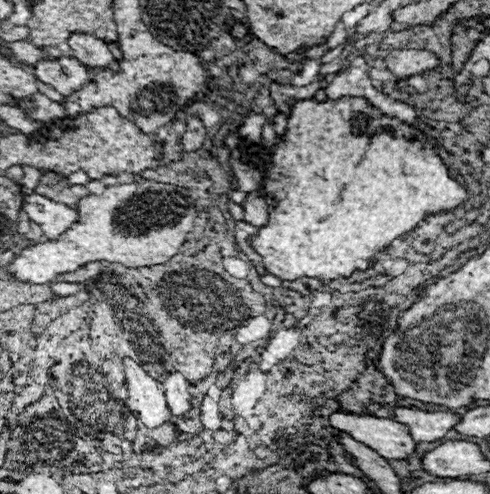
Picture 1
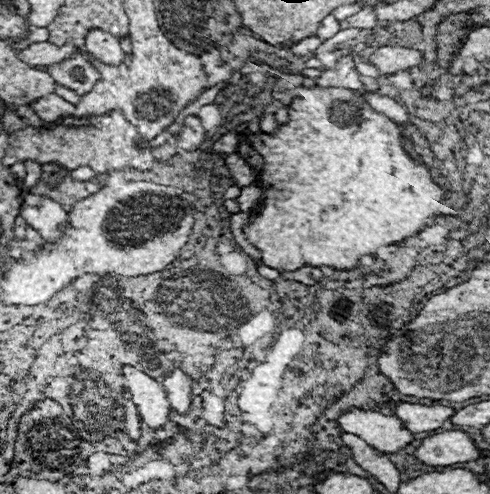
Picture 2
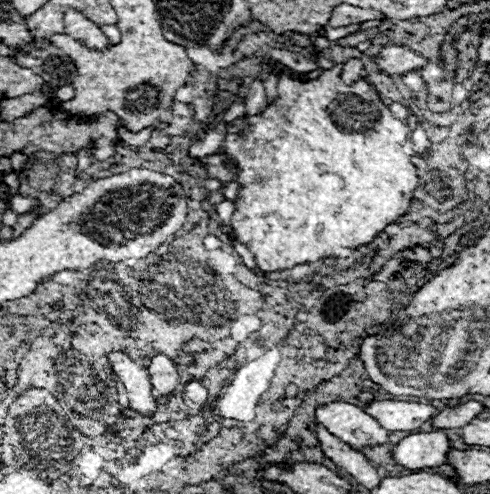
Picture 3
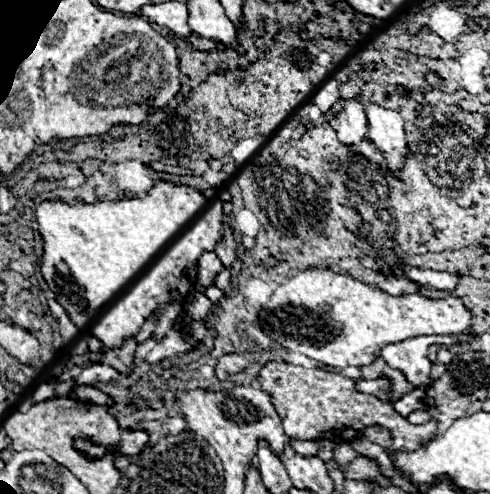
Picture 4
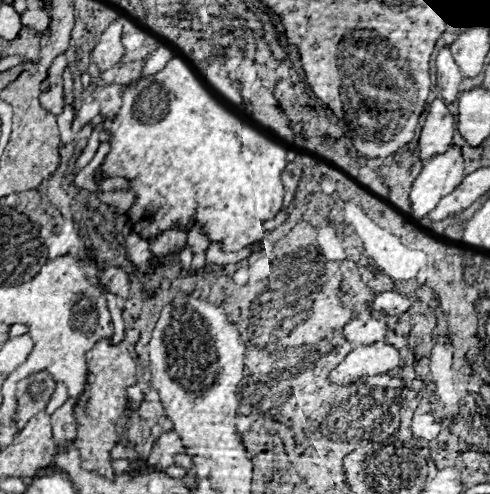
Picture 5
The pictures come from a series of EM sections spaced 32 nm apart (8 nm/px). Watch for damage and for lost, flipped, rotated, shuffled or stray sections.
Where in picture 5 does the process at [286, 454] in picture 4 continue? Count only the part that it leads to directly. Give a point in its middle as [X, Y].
[33, 392]

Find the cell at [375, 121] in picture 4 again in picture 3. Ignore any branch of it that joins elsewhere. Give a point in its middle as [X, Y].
[139, 389]

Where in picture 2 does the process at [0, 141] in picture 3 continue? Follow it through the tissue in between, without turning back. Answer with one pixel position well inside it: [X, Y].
[107, 143]

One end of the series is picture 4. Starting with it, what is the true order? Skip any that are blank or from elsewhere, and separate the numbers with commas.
4, 1, 2, 5, 3

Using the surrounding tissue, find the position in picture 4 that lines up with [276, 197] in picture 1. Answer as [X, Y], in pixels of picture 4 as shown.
[185, 277]

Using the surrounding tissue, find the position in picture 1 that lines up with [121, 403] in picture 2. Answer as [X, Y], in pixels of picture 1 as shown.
[116, 395]

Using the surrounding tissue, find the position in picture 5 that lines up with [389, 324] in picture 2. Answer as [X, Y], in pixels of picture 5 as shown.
[337, 133]

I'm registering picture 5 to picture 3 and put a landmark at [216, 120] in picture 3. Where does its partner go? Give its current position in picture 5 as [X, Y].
[122, 247]

